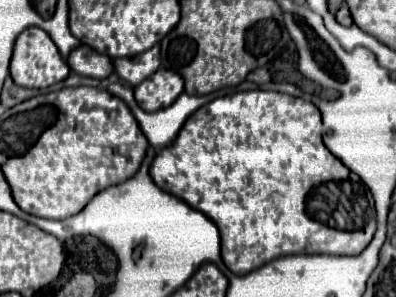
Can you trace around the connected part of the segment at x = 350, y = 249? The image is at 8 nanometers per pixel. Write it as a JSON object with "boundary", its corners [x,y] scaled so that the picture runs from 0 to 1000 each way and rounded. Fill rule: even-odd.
{"boundary":[[[641,300],[641,306],[601,306],[591,320],[571,320],[571,327],[551,327],[540,340],[530,340],[525,354],[515,354],[510,367],[500,367],[470,414],[465,434],[449,448],[444,475],[409,502],[394,535],[384,542],[379,562],[379,589],[389,603],[389,616],[414,636],[419,650],[434,650],[439,663],[455,663],[460,677],[470,677],[480,697],[510,710],[525,737],[535,737],[545,751],[545,764],[556,771],[556,798],[561,798],[561,872],[571,886],[571,899],[596,919],[596,926],[616,926],[631,919],[636,906],[652,906],[657,892],[672,892],[677,879],[712,865],[712,859],[742,859],[742,852],[823,852],[823,859],[909,859],[929,818],[939,811],[944,785],[949,785],[949,697],[944,697],[944,670],[934,636],[914,616],[914,603],[889,582],[879,562],[869,562],[818,488],[813,475],[813,387],[808,367],[783,347],[768,340],[758,327],[737,327],[722,313],[702,313],[702,306],[662,306],[662,300]],[[631,758],[641,778],[641,798],[631,798],[626,825],[611,825],[611,811],[601,811],[611,764]]]}

